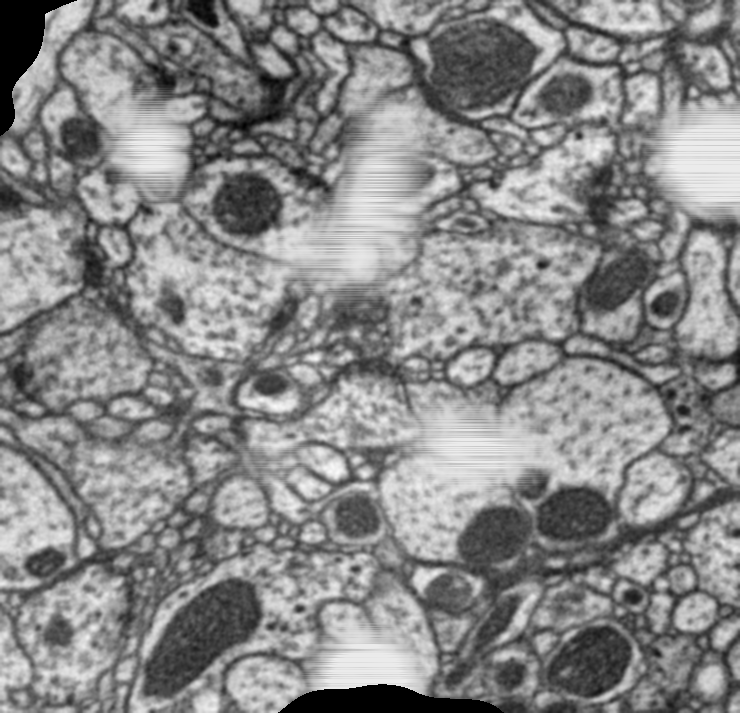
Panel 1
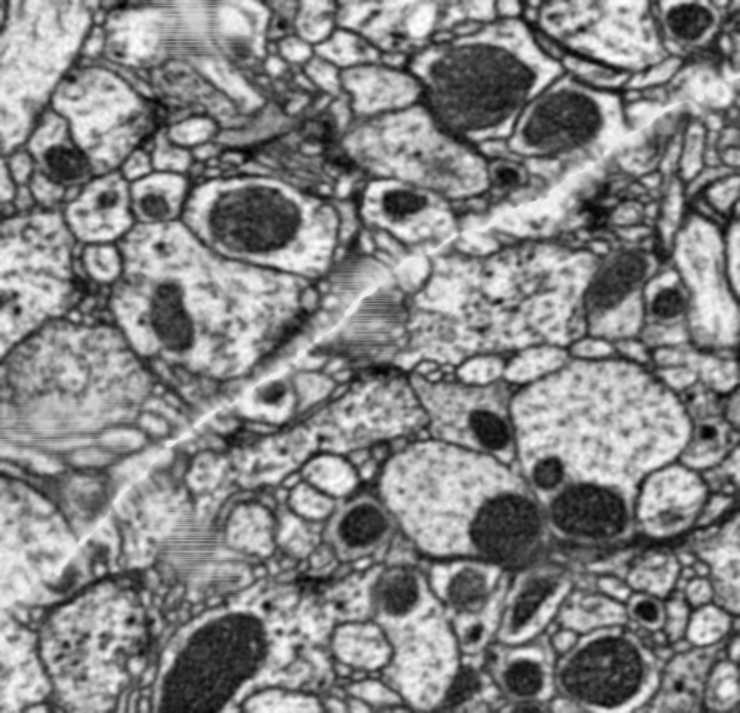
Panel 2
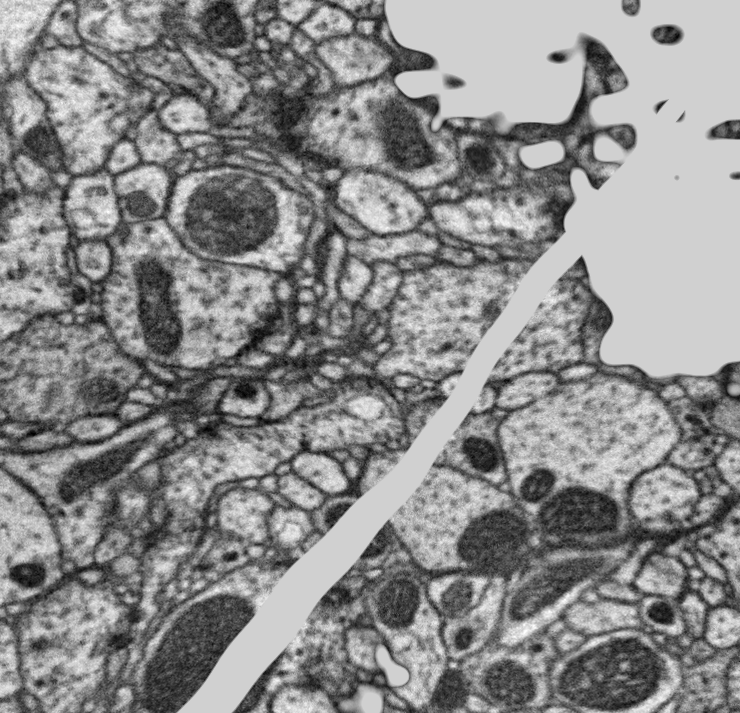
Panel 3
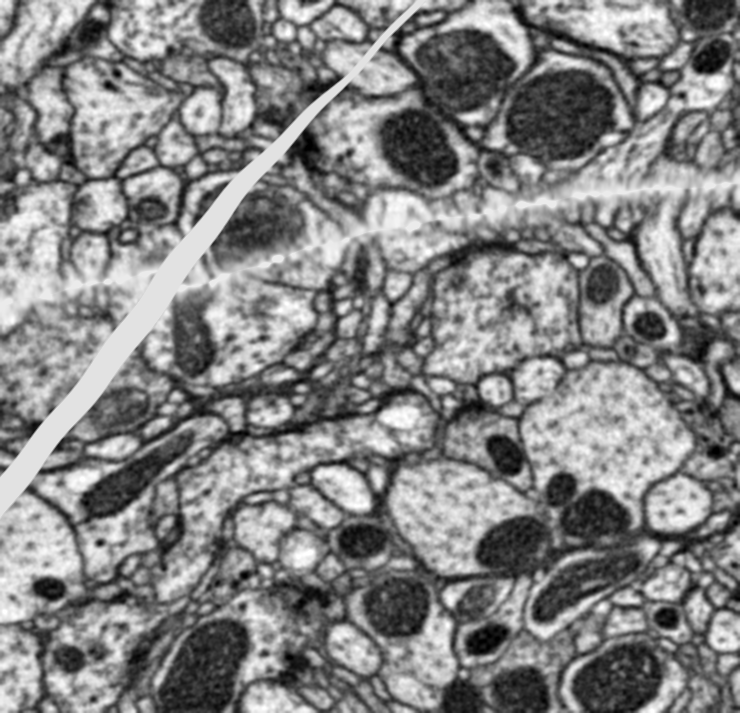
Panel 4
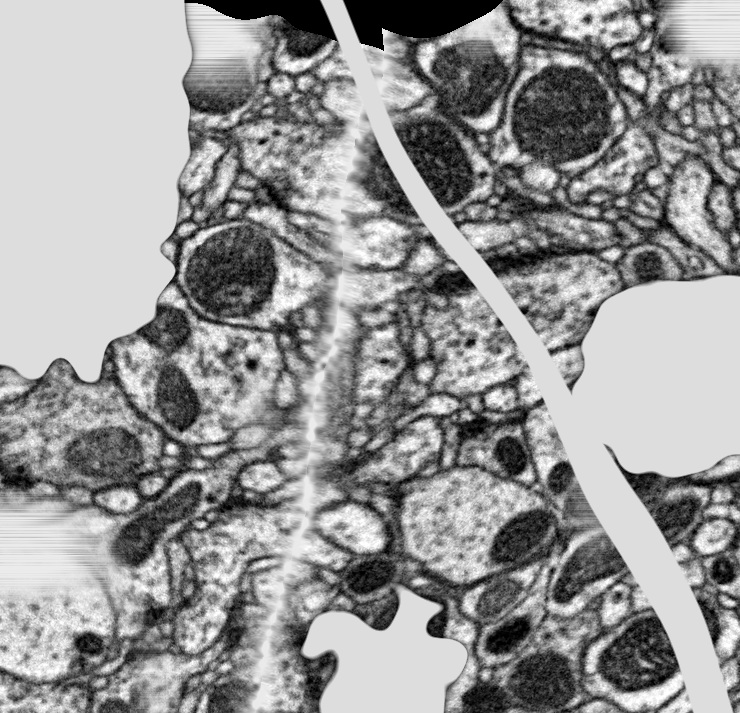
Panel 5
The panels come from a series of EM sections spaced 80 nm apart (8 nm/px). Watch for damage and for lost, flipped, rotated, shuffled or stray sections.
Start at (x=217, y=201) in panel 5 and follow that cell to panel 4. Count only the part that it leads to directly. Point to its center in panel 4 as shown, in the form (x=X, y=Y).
(x=241, y=106)

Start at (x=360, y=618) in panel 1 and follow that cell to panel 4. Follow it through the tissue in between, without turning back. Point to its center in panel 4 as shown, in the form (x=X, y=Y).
(x=345, y=646)

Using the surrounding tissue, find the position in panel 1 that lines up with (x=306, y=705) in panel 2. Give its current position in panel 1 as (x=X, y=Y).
(x=281, y=671)

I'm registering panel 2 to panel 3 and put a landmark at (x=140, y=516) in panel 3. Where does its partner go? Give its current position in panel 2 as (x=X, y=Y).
(x=160, y=529)

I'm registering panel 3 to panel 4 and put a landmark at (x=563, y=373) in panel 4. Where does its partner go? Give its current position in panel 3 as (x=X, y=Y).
(x=553, y=382)

